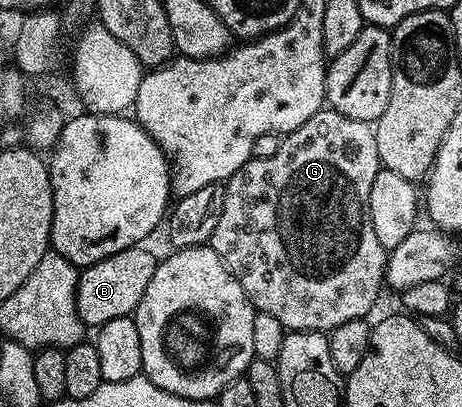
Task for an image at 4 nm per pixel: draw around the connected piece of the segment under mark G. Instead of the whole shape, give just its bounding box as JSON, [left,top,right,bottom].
[210,110,388,334]

